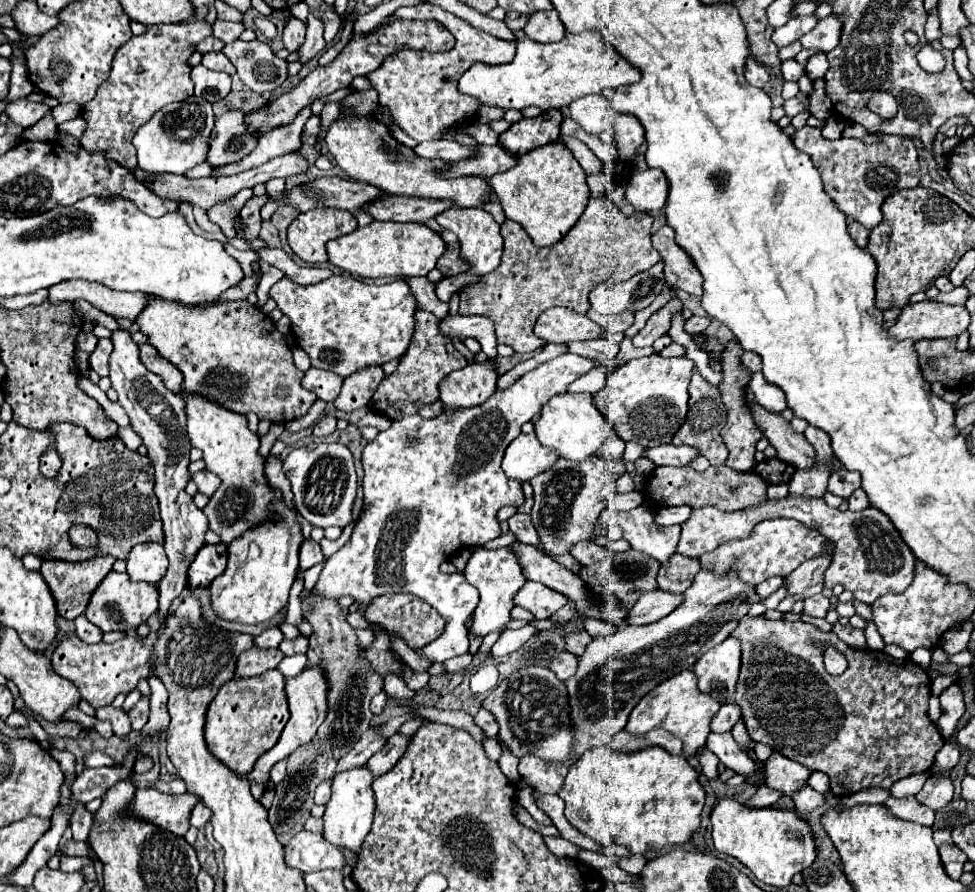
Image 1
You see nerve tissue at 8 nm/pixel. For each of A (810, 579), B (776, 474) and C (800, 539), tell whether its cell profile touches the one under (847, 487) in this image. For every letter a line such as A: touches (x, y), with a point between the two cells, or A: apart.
A: apart
B: apart
C: apart

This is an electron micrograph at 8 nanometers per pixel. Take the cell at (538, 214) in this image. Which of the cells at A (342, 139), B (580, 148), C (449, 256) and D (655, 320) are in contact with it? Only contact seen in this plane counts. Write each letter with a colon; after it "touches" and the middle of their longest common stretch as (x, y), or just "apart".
A: touches (489, 185)
B: touches (576, 159)
C: apart
D: apart

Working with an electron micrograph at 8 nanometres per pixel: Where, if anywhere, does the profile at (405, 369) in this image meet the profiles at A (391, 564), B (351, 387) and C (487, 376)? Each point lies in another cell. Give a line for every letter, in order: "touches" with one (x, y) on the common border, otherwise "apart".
A: touches (405, 415)
B: touches (374, 392)
C: touches (447, 376)

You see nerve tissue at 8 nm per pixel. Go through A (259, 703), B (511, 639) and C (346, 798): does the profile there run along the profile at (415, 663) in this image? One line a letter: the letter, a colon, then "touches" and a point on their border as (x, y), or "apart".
A: apart
B: apart
C: apart

